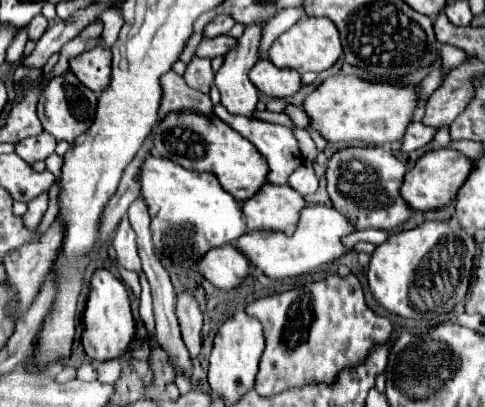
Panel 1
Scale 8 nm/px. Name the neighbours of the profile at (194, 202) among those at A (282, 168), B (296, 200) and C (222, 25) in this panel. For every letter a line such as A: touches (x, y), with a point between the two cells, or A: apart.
A: apart
B: touches (243, 216)
C: apart

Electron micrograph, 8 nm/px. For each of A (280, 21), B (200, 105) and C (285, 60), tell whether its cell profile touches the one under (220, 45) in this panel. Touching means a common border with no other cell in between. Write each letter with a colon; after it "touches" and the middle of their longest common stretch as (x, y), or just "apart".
A: apart
B: apart
C: apart

